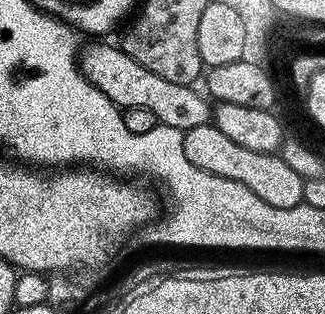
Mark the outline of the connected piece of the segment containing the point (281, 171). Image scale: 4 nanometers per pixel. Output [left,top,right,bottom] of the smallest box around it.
[183,124,305,208]

